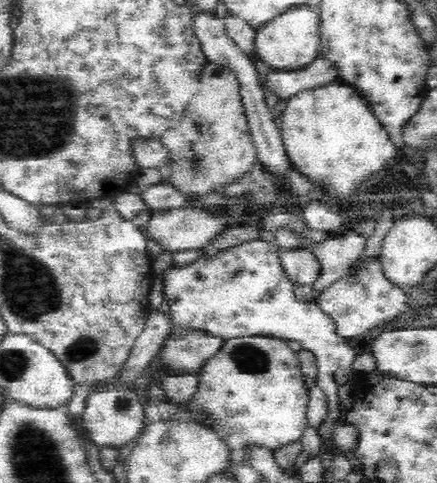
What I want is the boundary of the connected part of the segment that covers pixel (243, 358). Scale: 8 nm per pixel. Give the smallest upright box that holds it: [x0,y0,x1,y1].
[159,336,309,464]

